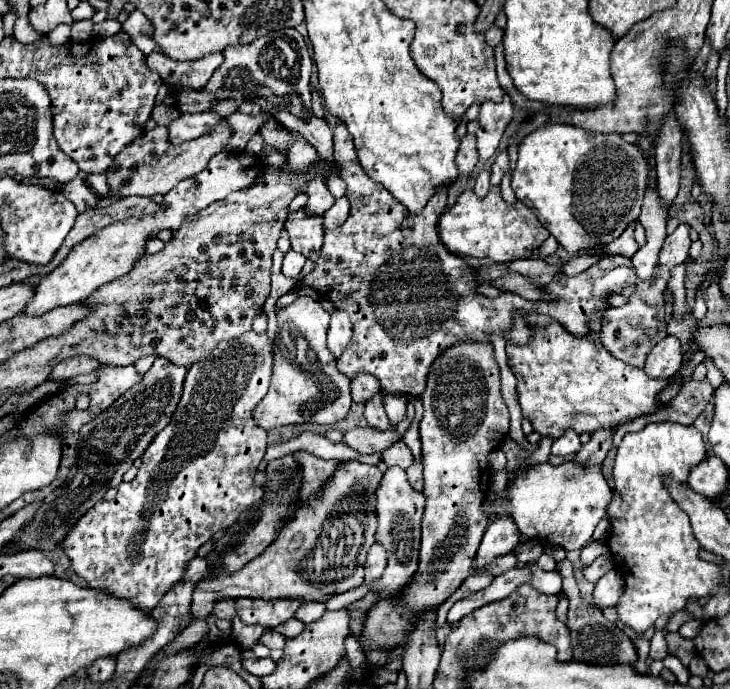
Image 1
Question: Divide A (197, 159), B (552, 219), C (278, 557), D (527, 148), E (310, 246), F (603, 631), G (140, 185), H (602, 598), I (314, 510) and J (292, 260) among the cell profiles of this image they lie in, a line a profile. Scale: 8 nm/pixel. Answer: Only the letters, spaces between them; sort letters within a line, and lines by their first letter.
A G
B D
C I
E
F
H
J

